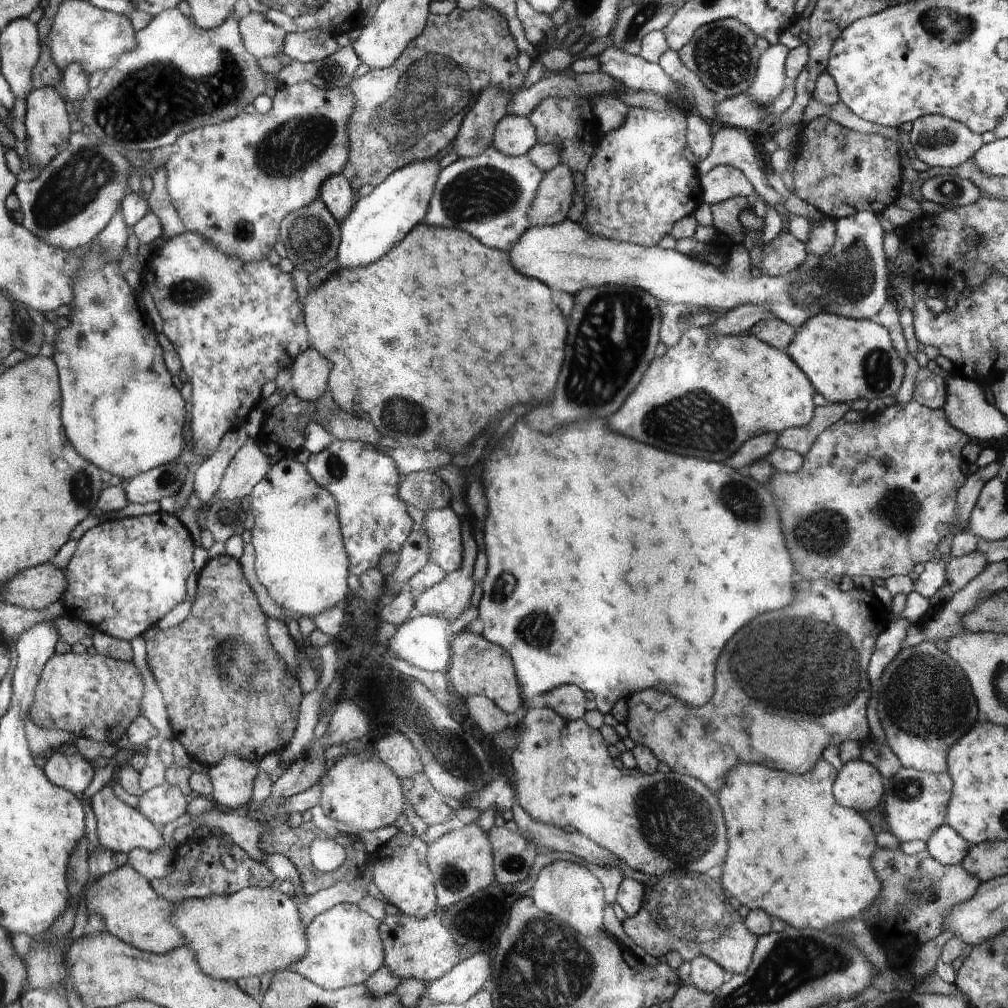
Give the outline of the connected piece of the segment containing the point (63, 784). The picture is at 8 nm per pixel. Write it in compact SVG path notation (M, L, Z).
M55 752L44 766L44 774L55 786L81 796L94 778L94 770L90 762L84 760L78 752L72 756Z

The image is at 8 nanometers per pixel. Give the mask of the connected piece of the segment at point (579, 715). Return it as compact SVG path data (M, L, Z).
M575 685L558 686L546 694L542 694L546 707L554 710L564 719L583 719L585 709L585 693Z

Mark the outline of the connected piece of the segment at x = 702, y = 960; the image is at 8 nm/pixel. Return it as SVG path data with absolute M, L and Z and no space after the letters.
M701 955L700 958L694 958L690 966L692 970L690 970L689 982L700 992L712 994L724 985L726 970L718 966L714 960Z

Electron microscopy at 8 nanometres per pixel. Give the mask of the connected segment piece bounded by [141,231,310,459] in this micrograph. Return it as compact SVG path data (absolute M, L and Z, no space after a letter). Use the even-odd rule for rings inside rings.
M185 231L167 240L155 252L141 278L141 288L149 291L162 318L162 333L172 342L192 386L190 448L206 459L218 450L224 434L234 428L238 414L248 414L256 406L266 378L268 382L274 380L280 368L290 368L298 354L310 346L292 276L282 272L279 266L272 266L267 259L243 262L230 258L204 240L202 234Z

